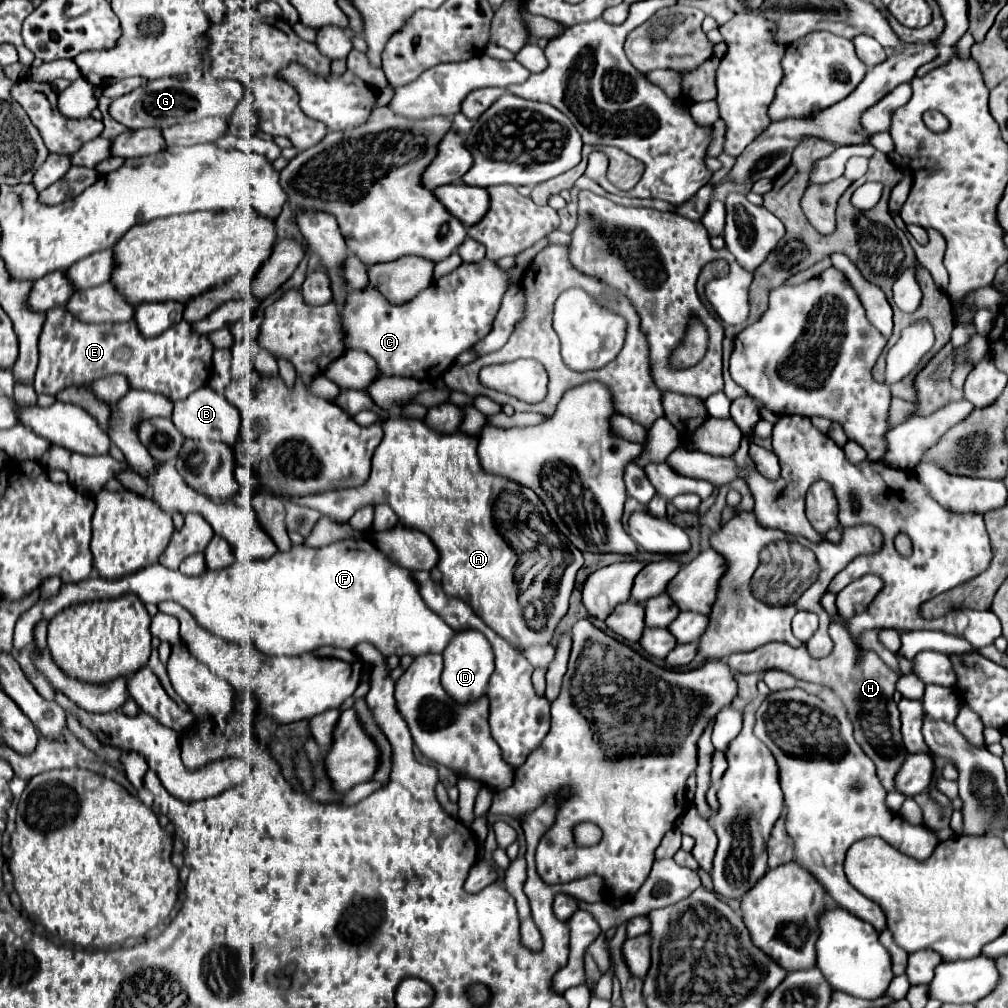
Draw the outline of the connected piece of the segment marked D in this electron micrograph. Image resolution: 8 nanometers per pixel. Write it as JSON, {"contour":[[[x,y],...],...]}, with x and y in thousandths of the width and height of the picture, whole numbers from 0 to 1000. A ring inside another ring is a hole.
{"contour":[[[473,625],[451,627],[449,635],[439,647],[439,655],[441,655],[441,663],[438,669],[438,679],[447,692],[451,692],[453,696],[465,696],[481,688],[485,669],[489,669],[491,659],[489,659],[489,645],[485,641],[485,635],[477,627]]]}

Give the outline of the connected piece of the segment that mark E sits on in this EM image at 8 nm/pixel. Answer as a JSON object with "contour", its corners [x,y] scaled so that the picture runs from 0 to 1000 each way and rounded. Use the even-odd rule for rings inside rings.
{"contour":[[[51,306],[47,308],[47,317],[39,339],[35,389],[55,393],[72,381],[86,381],[108,371],[124,371],[132,385],[158,389],[176,399],[205,381],[211,363],[209,353],[209,337],[203,331],[195,331],[191,321],[184,317],[170,323],[164,331],[144,335],[132,317],[122,321],[88,321],[74,315],[64,306]]]}

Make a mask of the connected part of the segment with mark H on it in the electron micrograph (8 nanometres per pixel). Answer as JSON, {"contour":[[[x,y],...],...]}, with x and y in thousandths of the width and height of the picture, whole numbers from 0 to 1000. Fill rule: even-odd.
{"contour":[[[826,617],[822,621],[822,629],[828,637],[828,643],[816,655],[805,653],[801,649],[799,641],[787,643],[777,637],[763,637],[747,647],[725,649],[721,659],[727,665],[737,667],[737,669],[759,667],[763,663],[775,663],[793,675],[822,681],[836,694],[836,698],[842,706],[842,714],[846,714],[846,720],[848,720],[848,732],[850,732],[852,740],[858,744],[858,748],[868,756],[870,770],[874,772],[874,778],[878,780],[880,786],[886,786],[888,784],[888,770],[898,754],[898,740],[894,736],[894,726],[892,726],[892,722],[894,722],[892,704],[888,702],[888,696],[886,696],[888,679],[892,675],[892,669],[888,669],[882,661],[878,661],[868,647],[858,649],[856,657],[850,659],[848,651],[850,651],[852,643],[844,637],[840,625],[834,619]]]}

